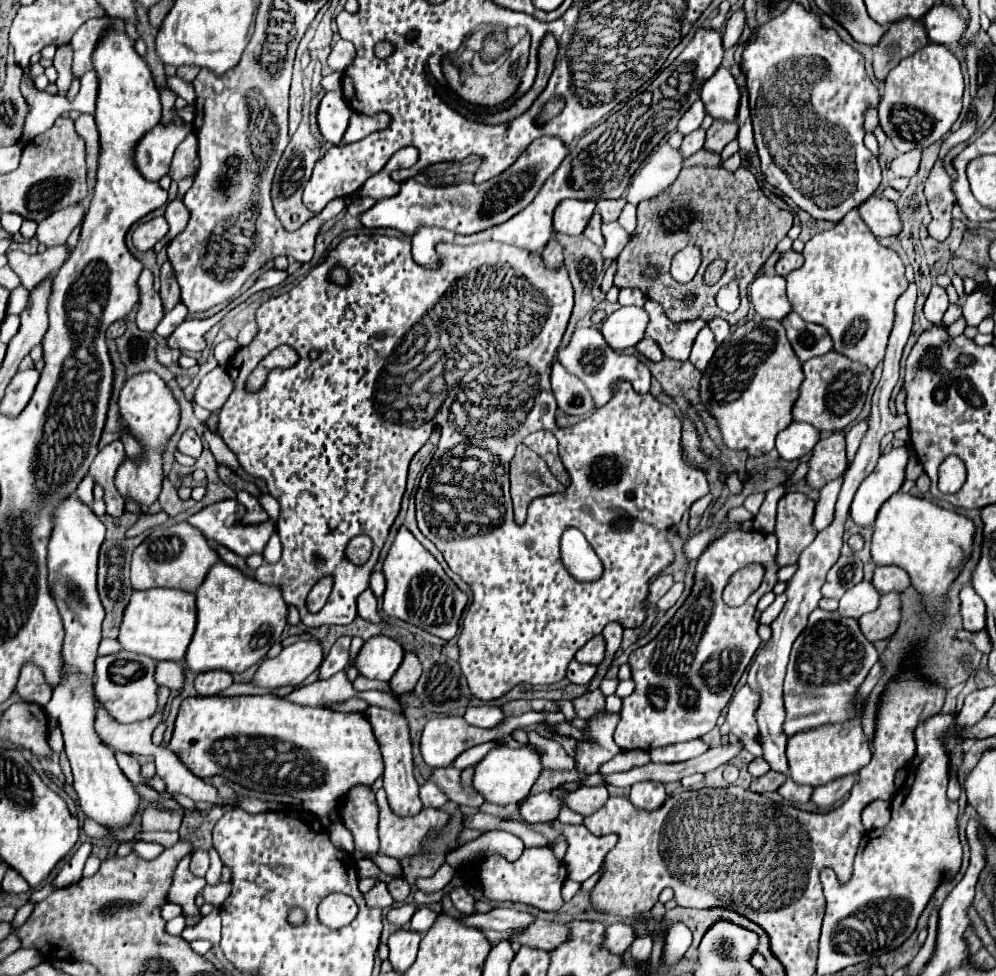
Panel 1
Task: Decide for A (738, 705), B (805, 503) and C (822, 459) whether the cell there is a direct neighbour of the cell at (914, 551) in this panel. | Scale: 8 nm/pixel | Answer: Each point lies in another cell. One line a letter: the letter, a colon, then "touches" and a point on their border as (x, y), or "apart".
A: apart
B: apart
C: apart

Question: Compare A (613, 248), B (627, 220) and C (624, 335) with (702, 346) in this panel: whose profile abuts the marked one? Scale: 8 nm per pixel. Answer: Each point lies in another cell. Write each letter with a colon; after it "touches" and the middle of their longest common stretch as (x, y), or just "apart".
A: apart
B: apart
C: apart

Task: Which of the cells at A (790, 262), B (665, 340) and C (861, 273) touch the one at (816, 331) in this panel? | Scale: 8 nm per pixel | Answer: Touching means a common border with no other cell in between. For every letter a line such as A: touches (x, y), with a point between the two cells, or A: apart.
A: apart
B: apart
C: touches (815, 324)

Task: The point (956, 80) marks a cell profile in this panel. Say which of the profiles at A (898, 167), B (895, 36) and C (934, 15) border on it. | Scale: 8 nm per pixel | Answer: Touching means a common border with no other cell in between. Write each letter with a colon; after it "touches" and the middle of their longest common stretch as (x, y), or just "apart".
A: touches (910, 150)
B: touches (904, 58)
C: touches (940, 44)

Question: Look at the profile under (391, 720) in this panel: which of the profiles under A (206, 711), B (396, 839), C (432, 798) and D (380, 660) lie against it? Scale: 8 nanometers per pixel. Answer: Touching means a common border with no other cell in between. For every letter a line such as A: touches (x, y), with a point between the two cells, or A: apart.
A: touches (377, 741)
B: touches (393, 811)
C: touches (419, 797)
D: apart

